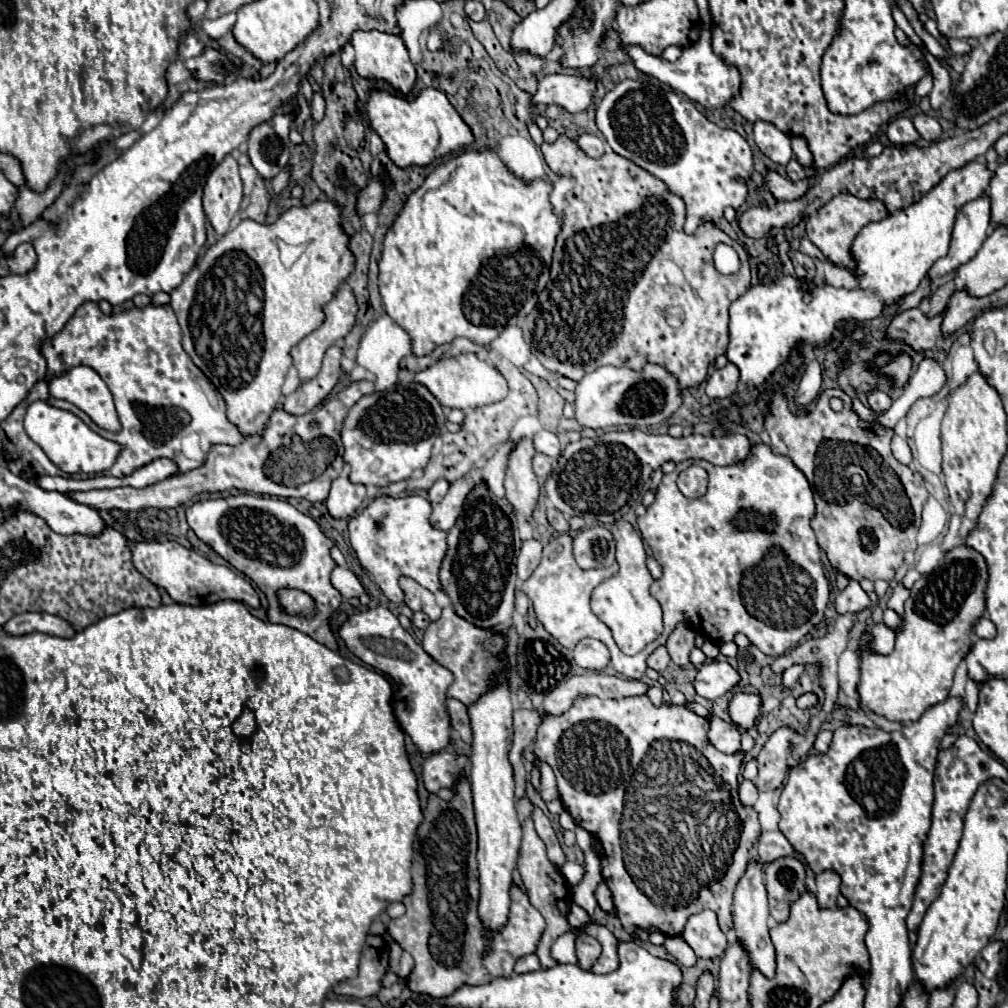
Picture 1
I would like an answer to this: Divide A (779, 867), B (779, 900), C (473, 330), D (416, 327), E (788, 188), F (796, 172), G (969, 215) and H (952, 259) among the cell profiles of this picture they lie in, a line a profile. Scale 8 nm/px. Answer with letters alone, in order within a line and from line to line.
A B
C D
E
F
G H

